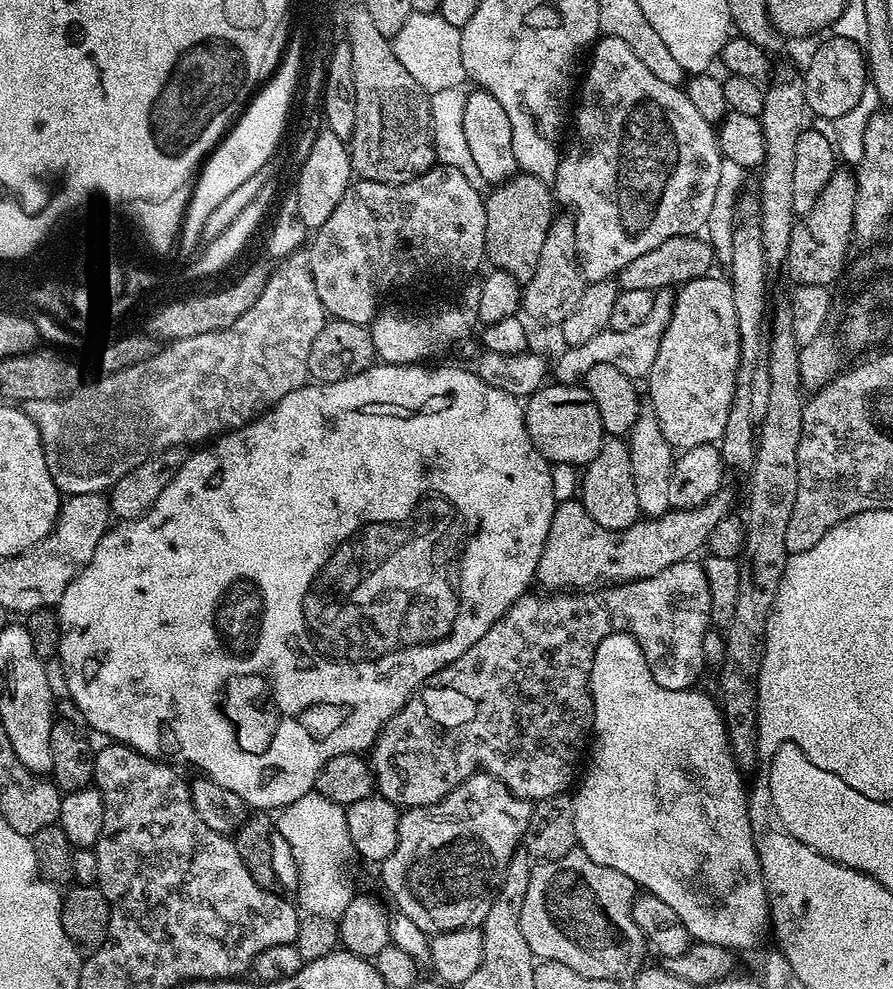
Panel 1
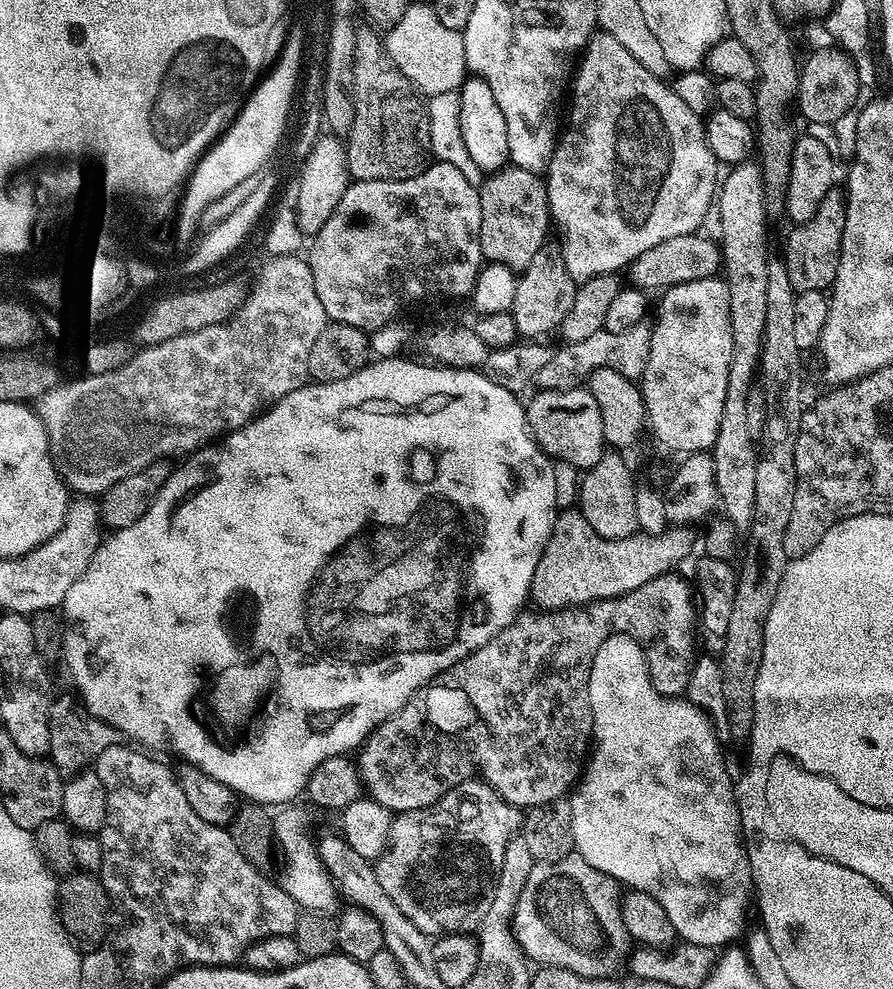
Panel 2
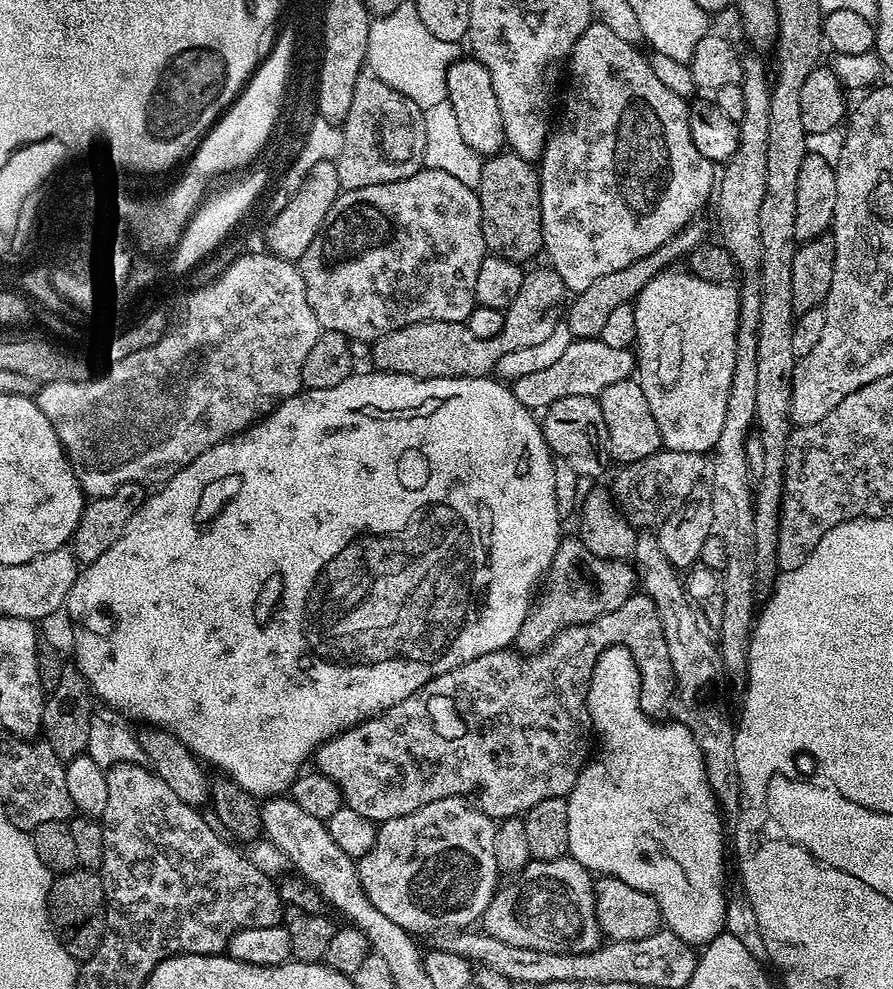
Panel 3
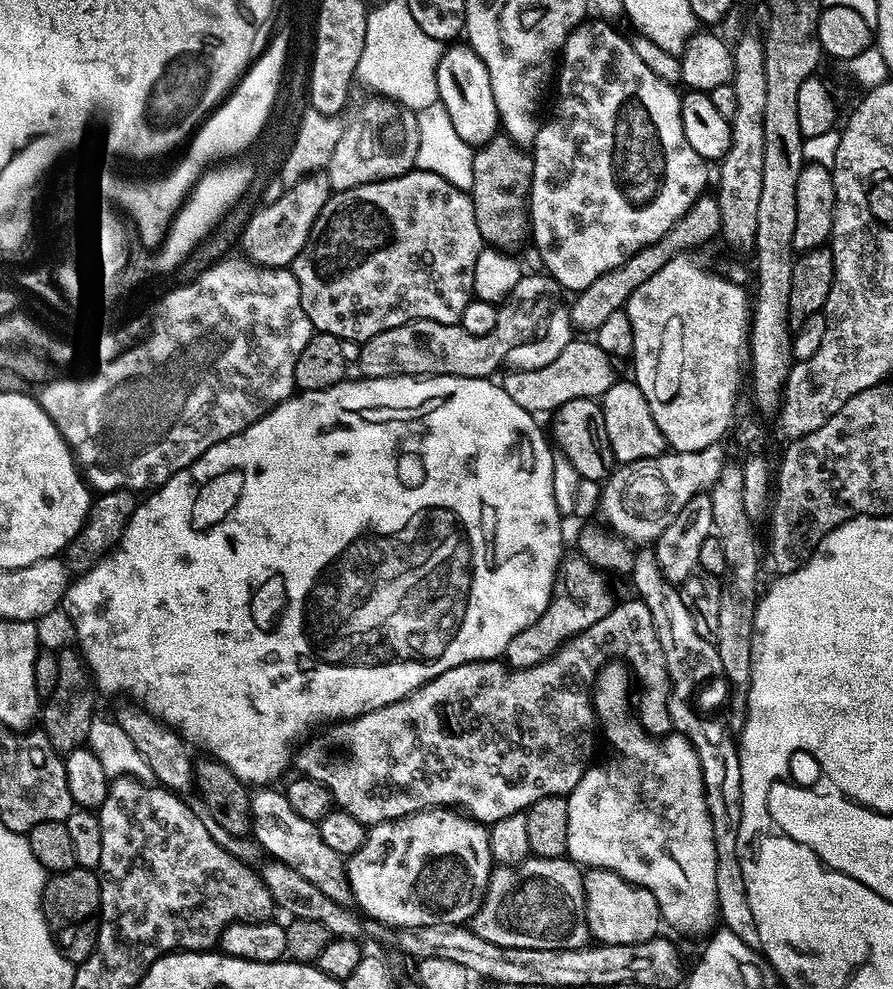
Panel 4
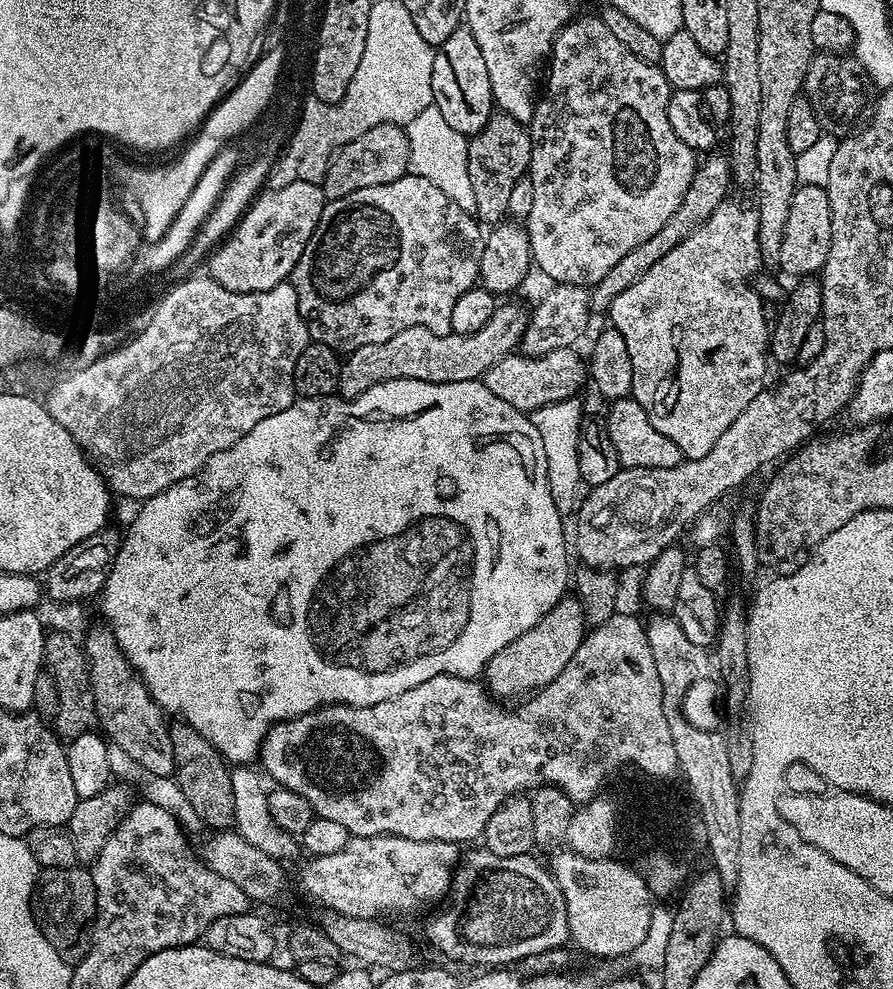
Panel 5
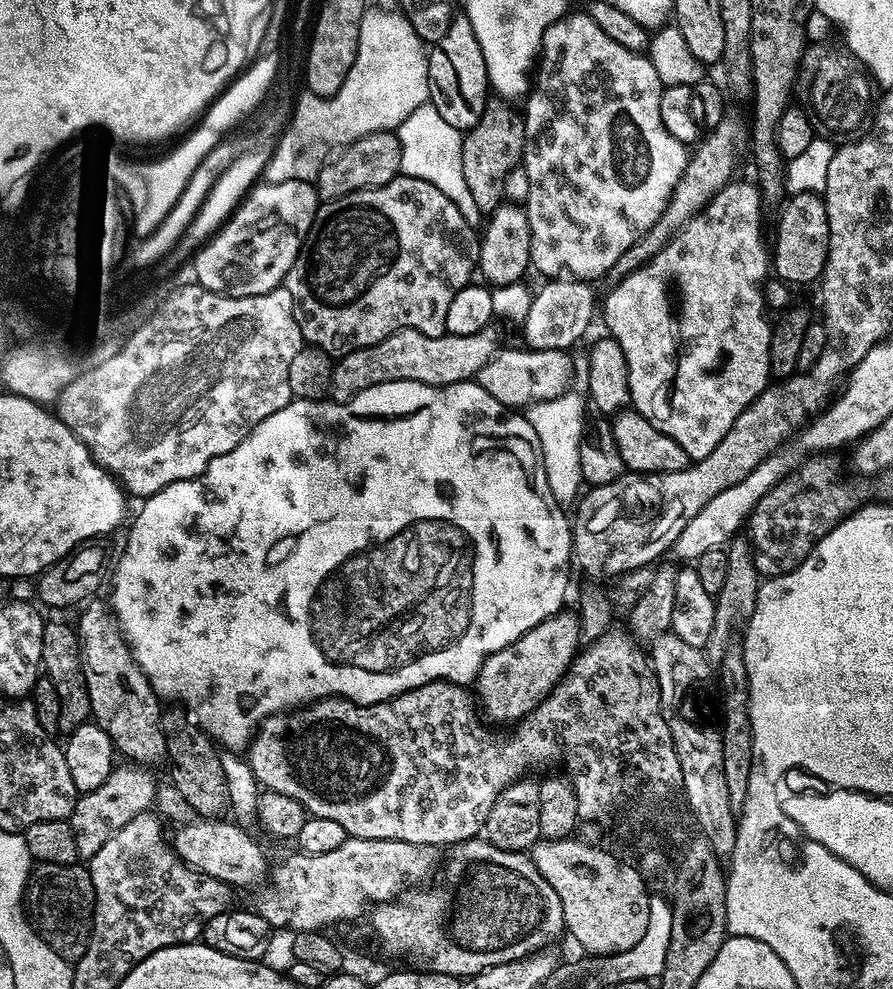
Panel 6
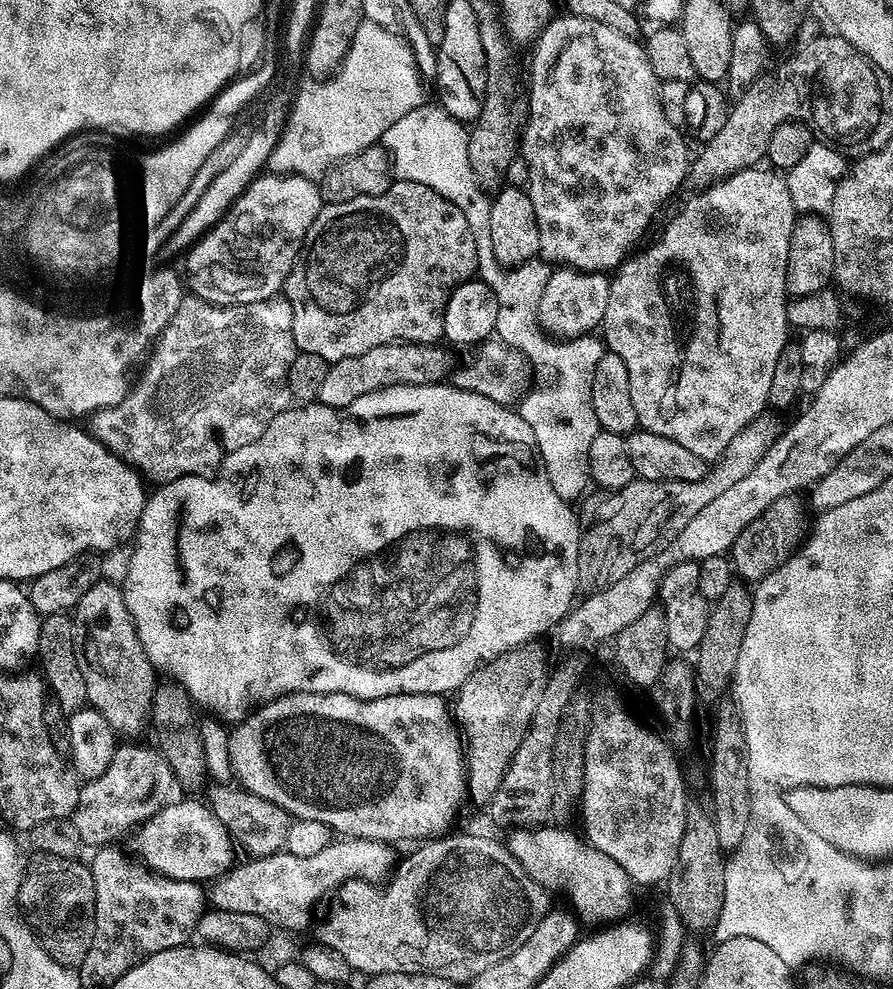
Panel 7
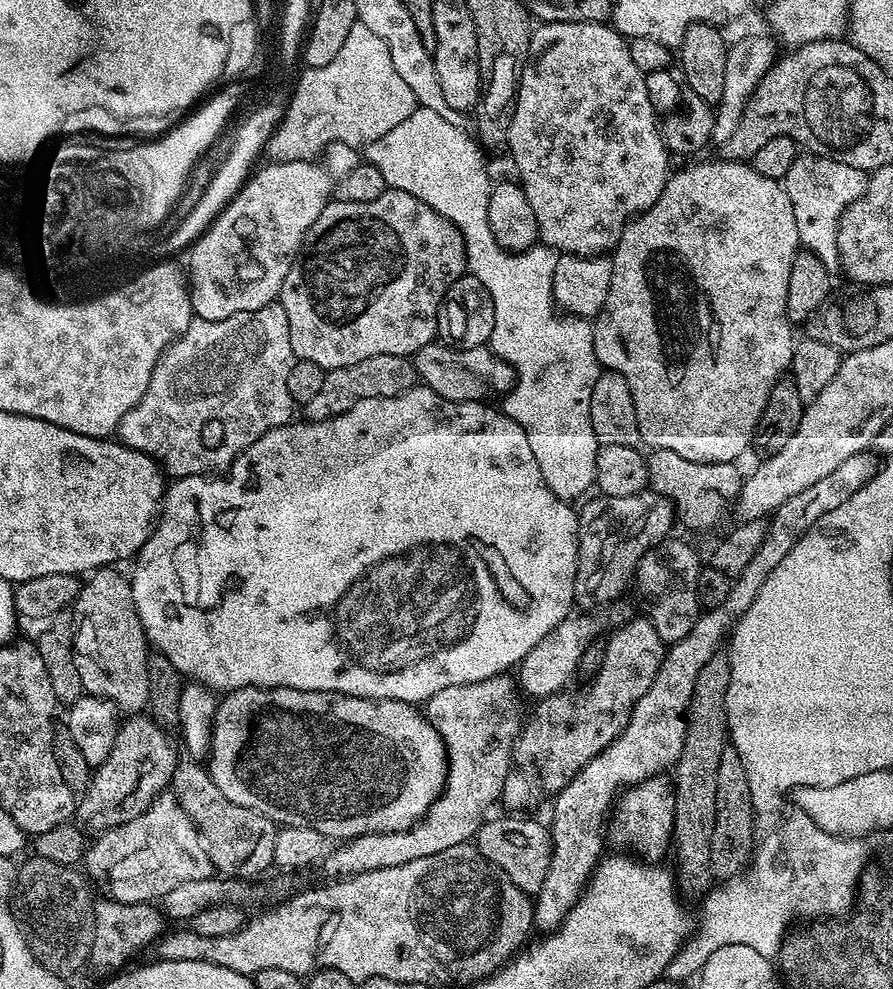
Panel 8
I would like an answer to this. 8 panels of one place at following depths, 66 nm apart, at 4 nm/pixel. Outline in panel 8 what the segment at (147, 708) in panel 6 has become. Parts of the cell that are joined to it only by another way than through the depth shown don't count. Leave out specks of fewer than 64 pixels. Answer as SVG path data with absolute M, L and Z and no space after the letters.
M112 566L95 569L81 583L80 593L76 595L74 605L74 623L76 633L72 639L74 649L74 666L78 666L78 678L82 678L85 693L90 696L101 696L116 704L124 714L140 714L148 708L150 694L150 678L148 677L148 657L150 645L144 635L144 627L138 618L138 610L134 606L132 581Z

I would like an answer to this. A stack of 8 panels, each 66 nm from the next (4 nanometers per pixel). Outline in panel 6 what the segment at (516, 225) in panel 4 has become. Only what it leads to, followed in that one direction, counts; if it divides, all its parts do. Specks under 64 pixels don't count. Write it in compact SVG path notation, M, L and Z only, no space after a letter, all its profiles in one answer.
M504 98L488 99L480 121L463 133L462 174L466 174L466 186L474 202L478 202L478 210L481 214L491 214L498 205L505 203L504 183L515 168L517 171L518 165L524 159L524 117L512 104L515 103Z

